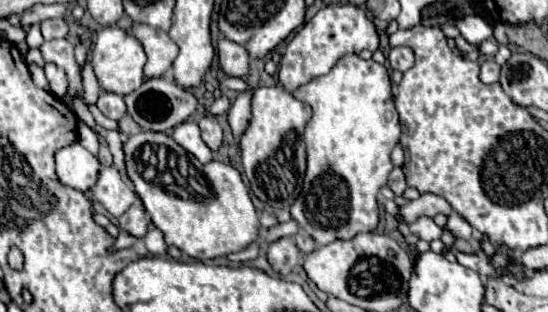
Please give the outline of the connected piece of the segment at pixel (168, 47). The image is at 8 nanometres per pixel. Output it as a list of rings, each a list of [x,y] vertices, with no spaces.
[[[133,25],[127,29],[145,49],[145,77],[163,77],[171,69],[171,61],[175,59],[177,45],[171,37],[161,29],[151,29],[149,25]]]

